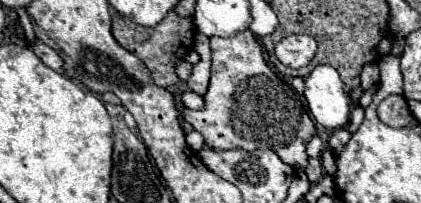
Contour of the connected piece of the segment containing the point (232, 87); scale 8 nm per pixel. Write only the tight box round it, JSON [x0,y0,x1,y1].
[182,31,316,171]

